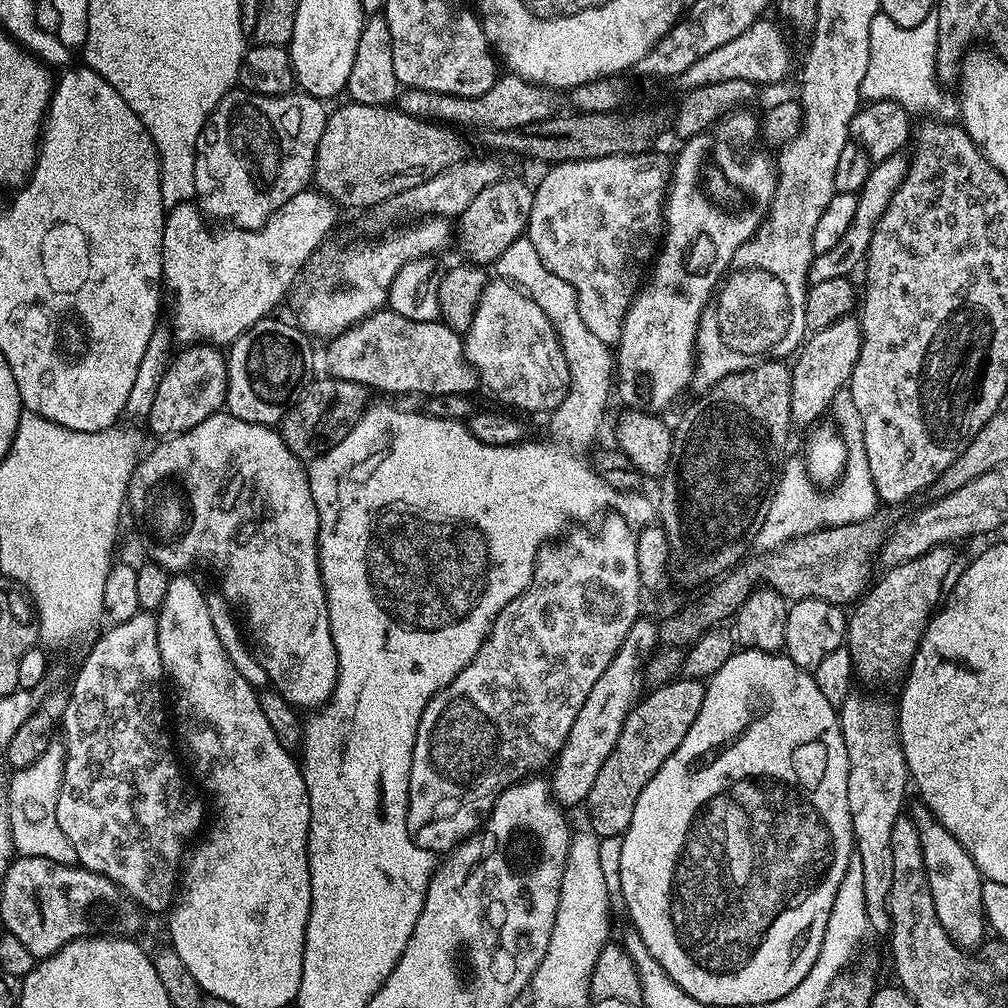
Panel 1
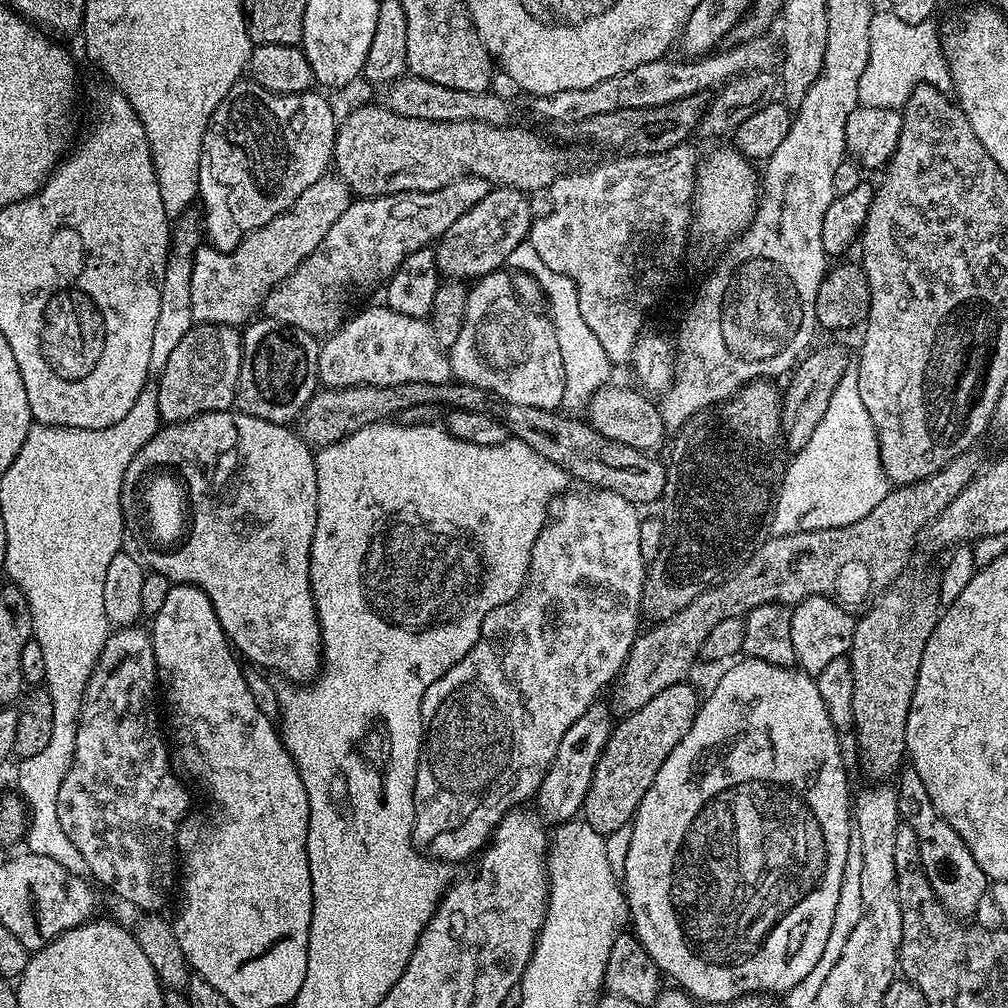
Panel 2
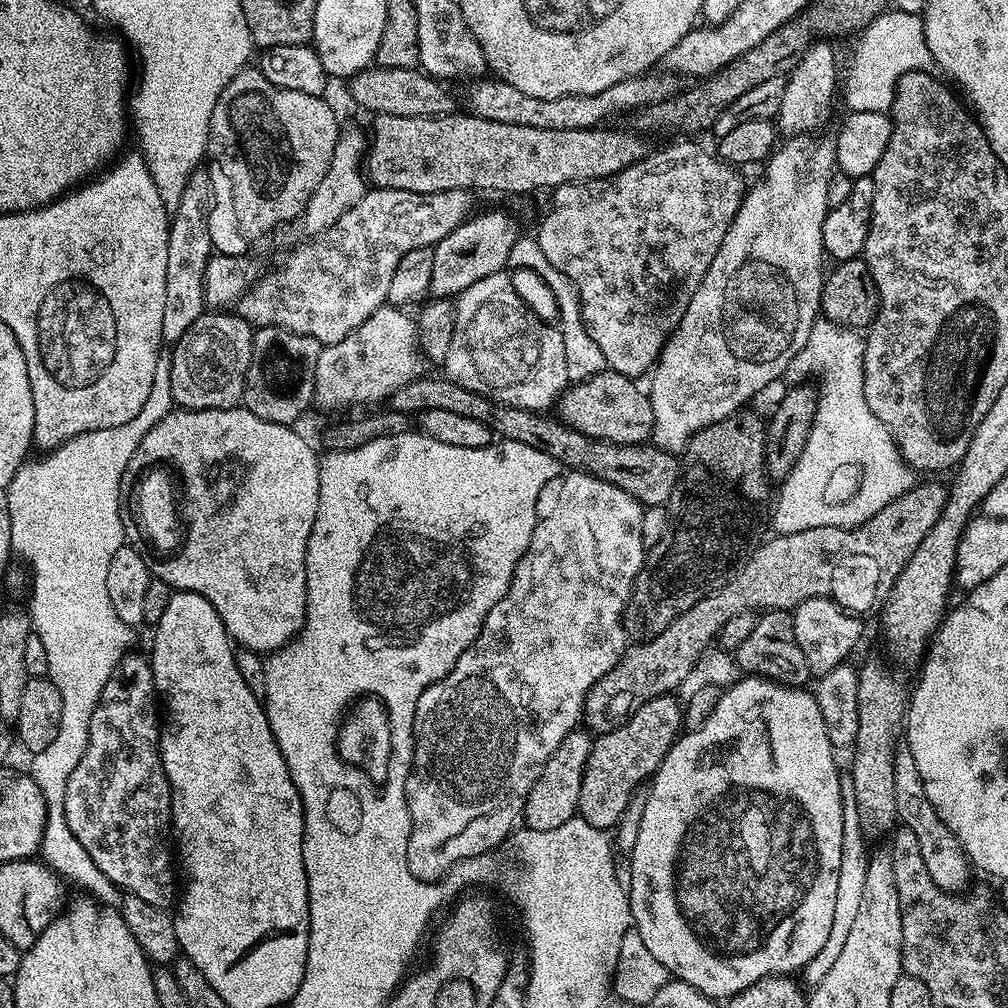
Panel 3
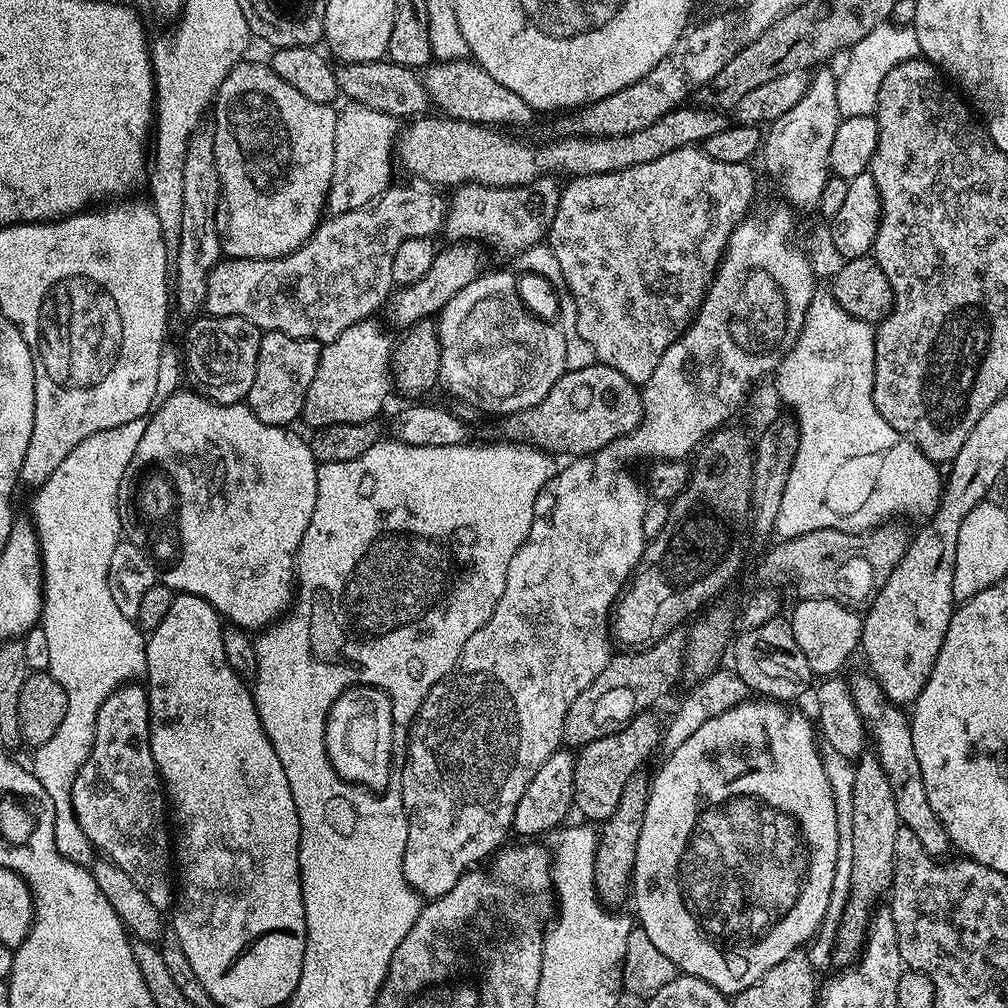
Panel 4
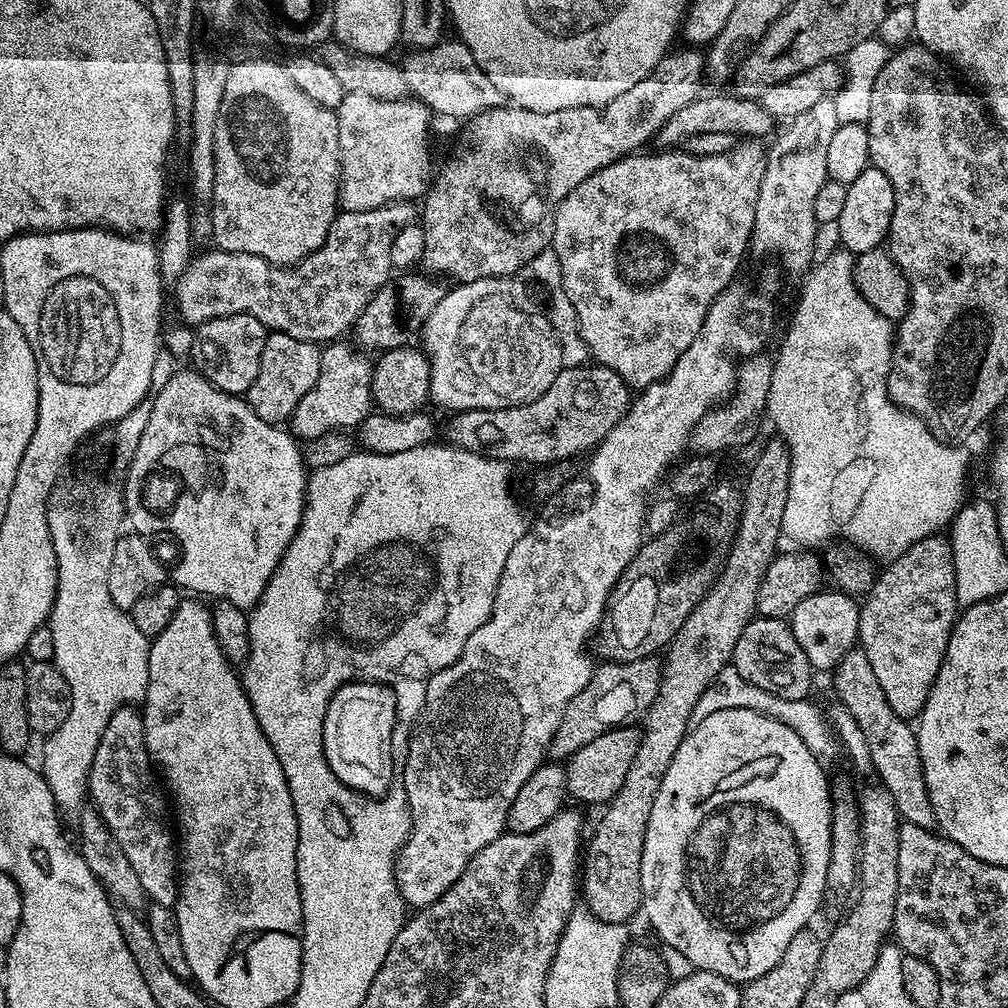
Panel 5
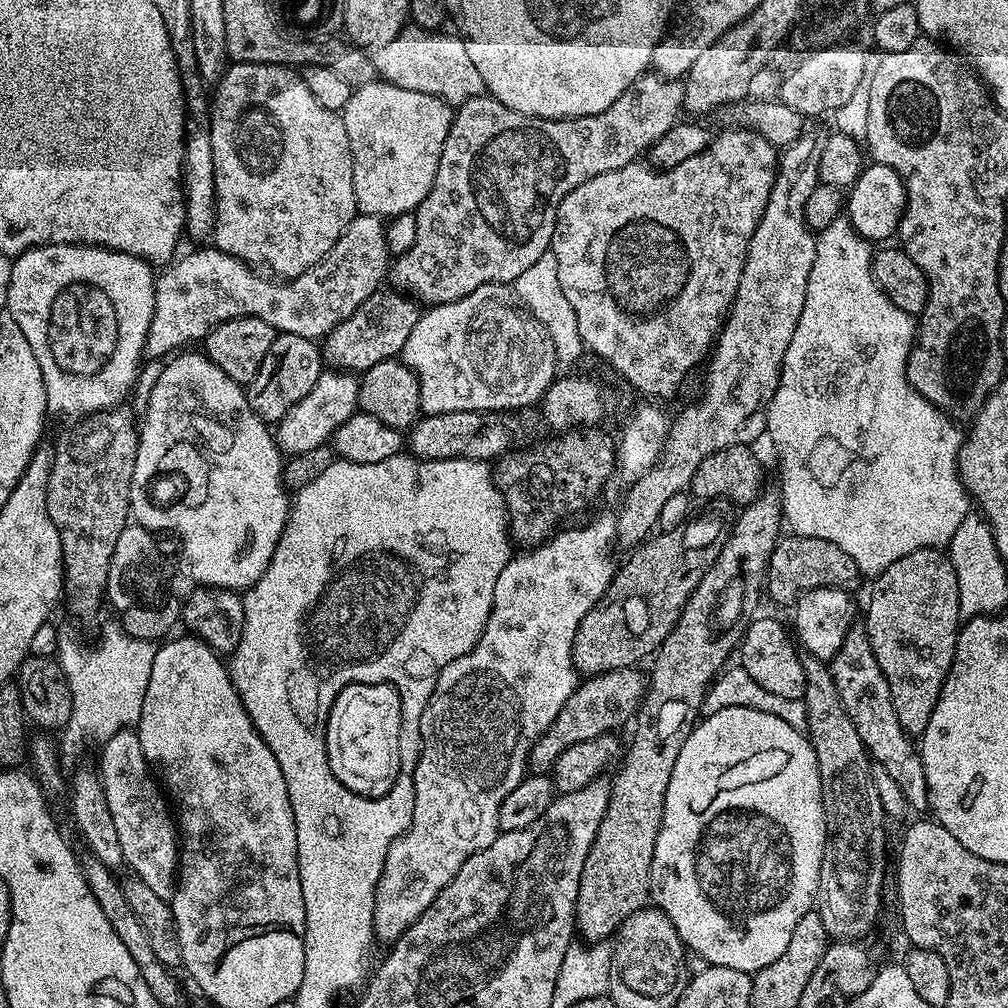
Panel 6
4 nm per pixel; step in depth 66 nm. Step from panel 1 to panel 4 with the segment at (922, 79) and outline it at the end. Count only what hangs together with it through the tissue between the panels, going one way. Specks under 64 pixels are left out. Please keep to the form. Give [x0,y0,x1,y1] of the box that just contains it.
[836,22,920,117]

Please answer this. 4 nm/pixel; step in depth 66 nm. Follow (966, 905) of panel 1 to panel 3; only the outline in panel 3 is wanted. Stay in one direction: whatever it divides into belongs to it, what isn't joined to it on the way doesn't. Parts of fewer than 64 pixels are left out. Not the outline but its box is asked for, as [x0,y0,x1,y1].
[894,746,974,893]

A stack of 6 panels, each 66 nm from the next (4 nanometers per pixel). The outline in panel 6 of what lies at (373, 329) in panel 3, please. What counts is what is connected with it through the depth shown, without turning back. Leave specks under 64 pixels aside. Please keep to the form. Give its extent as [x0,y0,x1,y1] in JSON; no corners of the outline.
[274,370,360,456]

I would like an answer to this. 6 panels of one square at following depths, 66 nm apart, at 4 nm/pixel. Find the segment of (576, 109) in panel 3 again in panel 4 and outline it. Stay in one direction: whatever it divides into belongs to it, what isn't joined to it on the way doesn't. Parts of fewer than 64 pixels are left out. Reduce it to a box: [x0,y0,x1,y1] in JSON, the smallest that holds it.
[422,58,534,126]

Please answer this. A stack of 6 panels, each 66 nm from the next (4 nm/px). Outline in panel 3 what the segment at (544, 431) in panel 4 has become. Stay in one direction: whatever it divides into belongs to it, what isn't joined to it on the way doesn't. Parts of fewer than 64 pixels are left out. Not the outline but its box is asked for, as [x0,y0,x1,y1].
[558,370,654,444]

